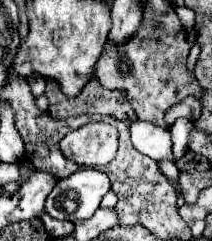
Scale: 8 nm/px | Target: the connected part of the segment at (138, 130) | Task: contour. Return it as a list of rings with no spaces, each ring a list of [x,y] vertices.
[[[135,121],[131,125],[131,141],[139,153],[155,161],[173,161],[171,133],[167,129],[155,127],[147,121]]]

